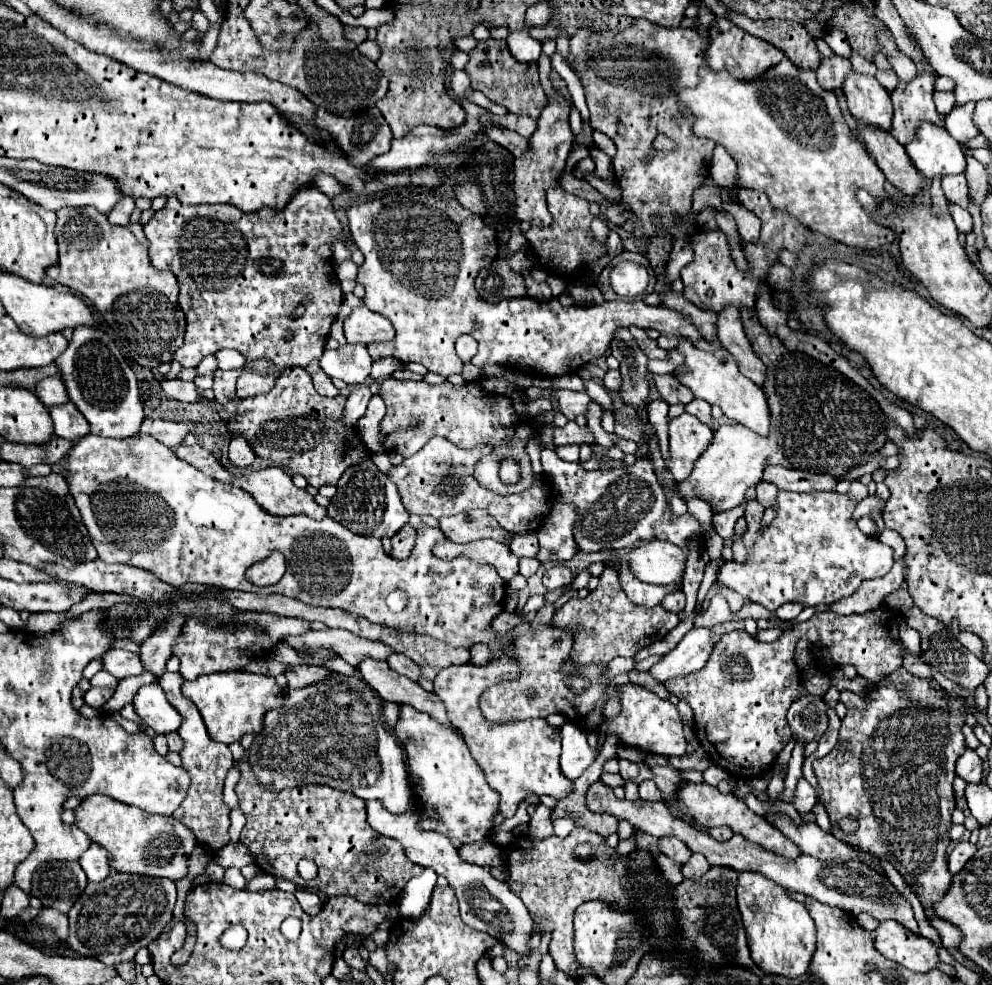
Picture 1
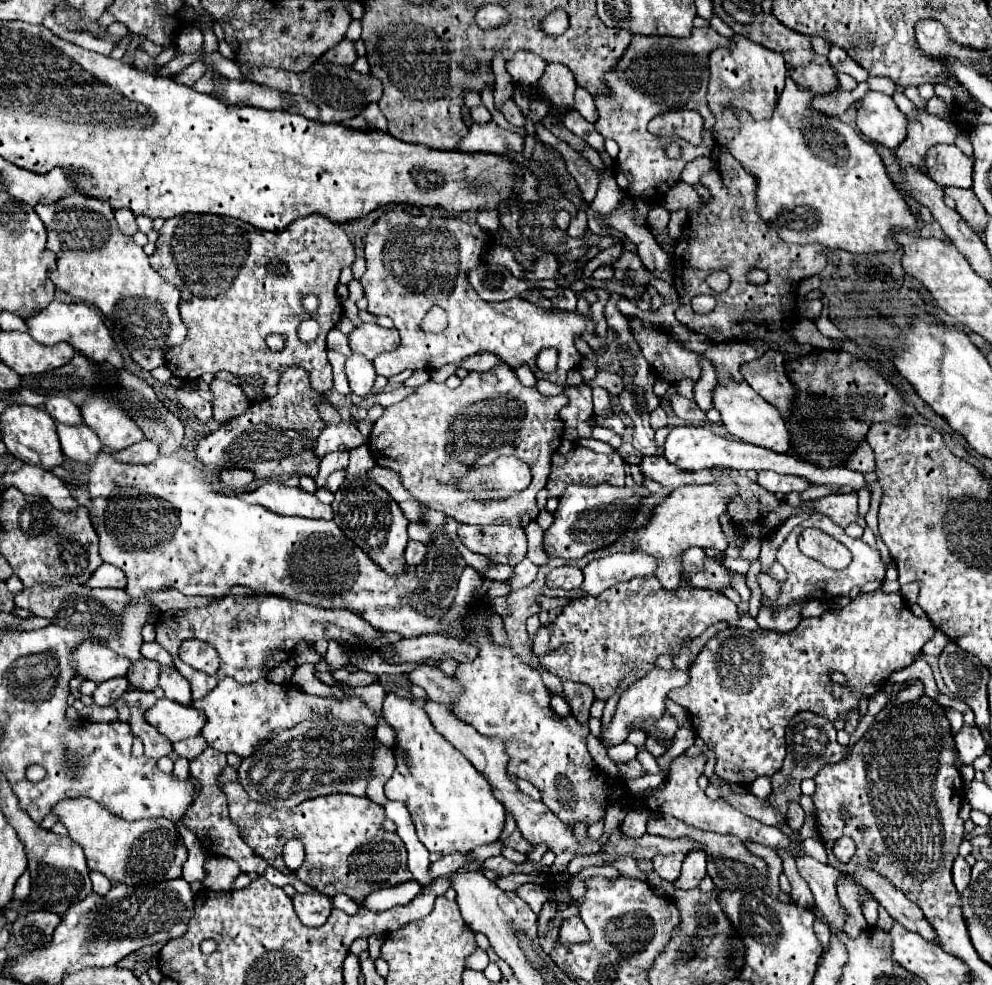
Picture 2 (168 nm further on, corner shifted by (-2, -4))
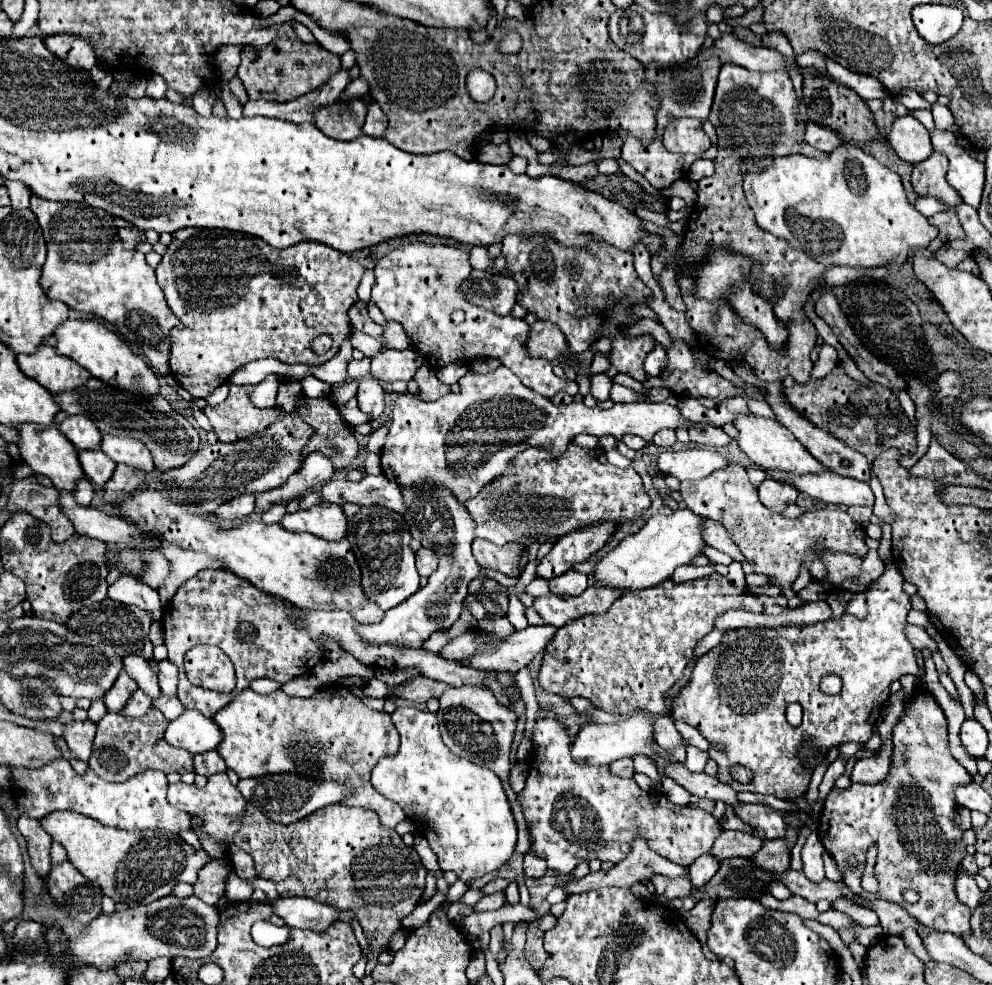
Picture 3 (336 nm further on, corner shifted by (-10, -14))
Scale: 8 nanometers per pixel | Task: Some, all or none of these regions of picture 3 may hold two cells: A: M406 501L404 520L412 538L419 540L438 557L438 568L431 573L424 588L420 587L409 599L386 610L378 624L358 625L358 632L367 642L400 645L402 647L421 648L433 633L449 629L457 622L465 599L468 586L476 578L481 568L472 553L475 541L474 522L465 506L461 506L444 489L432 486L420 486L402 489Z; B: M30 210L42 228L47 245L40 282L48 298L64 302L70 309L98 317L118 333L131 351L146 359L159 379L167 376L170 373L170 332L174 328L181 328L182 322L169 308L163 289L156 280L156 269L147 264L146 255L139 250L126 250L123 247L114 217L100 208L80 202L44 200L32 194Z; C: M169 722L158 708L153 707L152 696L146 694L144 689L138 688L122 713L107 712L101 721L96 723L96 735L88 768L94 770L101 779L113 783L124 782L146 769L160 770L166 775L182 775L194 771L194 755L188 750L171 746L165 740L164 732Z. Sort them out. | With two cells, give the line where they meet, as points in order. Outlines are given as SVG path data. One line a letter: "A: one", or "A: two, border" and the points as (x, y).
A: one
B: one
C: two, border (152, 707), (138, 717), (129, 717), (121, 713)

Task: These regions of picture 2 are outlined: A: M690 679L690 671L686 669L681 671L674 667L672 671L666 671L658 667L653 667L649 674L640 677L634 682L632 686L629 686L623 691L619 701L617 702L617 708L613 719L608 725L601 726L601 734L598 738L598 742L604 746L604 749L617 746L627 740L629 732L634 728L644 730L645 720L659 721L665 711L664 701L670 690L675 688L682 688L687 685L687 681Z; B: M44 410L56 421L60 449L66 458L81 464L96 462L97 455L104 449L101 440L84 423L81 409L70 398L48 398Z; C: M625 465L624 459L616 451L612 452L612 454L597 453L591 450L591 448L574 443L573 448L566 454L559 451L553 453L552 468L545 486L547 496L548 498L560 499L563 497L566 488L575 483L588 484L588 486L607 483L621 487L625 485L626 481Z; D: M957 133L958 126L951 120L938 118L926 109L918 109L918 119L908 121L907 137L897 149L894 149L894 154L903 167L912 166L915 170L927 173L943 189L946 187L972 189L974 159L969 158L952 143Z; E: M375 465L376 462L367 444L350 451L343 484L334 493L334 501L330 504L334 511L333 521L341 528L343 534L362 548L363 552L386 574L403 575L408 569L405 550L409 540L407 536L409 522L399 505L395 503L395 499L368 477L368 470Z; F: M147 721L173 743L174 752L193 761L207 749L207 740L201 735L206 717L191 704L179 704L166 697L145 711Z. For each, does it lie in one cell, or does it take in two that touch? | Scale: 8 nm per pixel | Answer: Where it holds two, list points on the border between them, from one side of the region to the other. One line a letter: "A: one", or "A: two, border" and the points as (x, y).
A: one
B: two, border (56, 423), (61, 422), (70, 425), (84, 423)
C: one
D: two, border (952, 143), (936, 143), (925, 154), (926, 172)
E: one
F: two, border (200, 735), (187, 737), (173, 743)

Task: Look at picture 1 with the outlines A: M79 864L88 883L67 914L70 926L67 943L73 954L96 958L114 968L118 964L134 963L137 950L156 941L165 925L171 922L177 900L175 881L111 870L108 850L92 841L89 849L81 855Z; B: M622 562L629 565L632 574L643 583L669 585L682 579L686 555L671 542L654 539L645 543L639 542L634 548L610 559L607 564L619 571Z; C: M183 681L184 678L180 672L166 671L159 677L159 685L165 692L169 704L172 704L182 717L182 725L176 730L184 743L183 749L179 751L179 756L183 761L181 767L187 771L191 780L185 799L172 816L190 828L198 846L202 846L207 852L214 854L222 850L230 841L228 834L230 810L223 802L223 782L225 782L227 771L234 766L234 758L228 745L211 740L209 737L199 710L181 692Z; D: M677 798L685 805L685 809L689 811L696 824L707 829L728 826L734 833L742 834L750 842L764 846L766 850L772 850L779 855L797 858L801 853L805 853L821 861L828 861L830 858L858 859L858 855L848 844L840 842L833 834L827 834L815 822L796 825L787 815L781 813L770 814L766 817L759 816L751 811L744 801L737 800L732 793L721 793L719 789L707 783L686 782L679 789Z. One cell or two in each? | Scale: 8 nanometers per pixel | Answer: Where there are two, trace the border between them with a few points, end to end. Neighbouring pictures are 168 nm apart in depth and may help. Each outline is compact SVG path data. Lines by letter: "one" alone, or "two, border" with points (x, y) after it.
A: two, border (111, 870), (103, 881), (88, 882)
B: one
C: one
D: two, border (766, 817), (783, 834), (801, 852)

